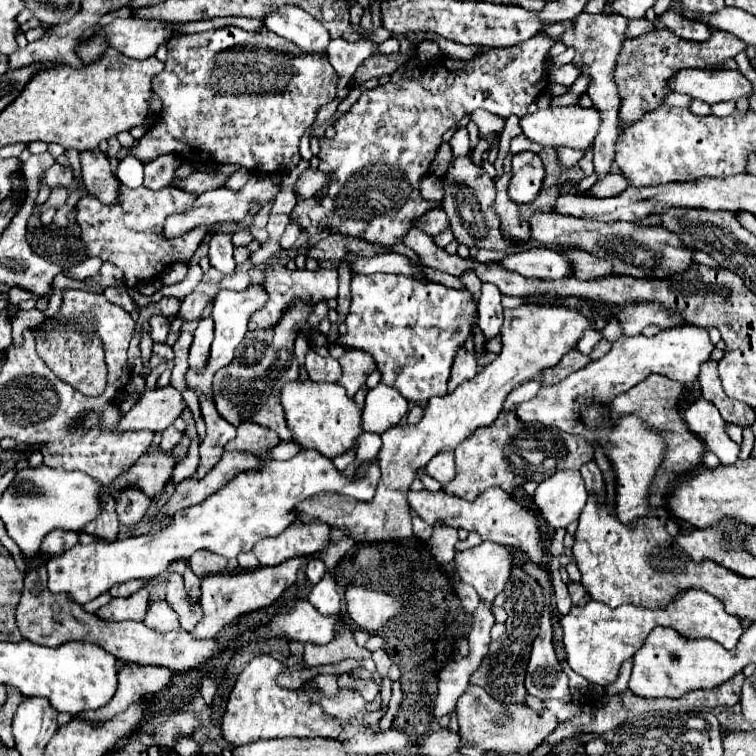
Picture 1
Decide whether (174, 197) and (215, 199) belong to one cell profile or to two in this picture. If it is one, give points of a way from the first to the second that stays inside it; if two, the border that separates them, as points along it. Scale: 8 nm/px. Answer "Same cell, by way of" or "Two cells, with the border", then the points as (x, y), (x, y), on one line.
Two cells, with the border (197, 195), (196, 201), (192, 207), (189, 207), (188, 211), (174, 214), (166, 220), (163, 231), (165, 236)

